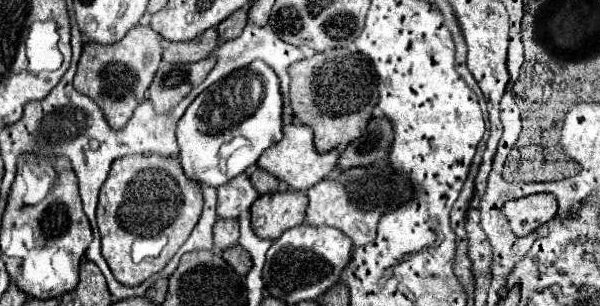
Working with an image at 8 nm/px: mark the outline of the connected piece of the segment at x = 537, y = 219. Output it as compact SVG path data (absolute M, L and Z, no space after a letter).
M531 194L511 200L503 206L505 216L517 236L527 236L557 214L557 198L553 194Z

